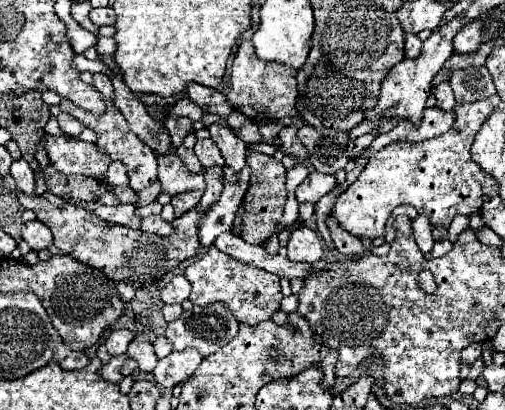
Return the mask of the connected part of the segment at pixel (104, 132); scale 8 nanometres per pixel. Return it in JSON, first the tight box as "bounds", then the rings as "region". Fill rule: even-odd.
{"bounds":[59,73,157,191],"region":[[[97,73],[97,75],[93,77],[93,87],[101,93],[101,97],[103,97],[103,101],[105,101],[105,105],[107,105],[103,115],[89,113],[89,111],[85,111],[85,109],[81,109],[79,105],[73,105],[73,101],[67,101],[67,99],[61,99],[61,103],[59,103],[61,111],[71,113],[71,115],[73,115],[75,119],[79,119],[85,127],[93,129],[93,131],[97,133],[97,145],[99,145],[101,149],[105,149],[105,151],[111,155],[111,159],[119,159],[119,161],[125,163],[127,173],[129,173],[131,187],[133,187],[135,191],[141,191],[141,189],[149,187],[149,185],[157,179],[157,155],[129,129],[129,123],[125,121],[125,117],[123,117],[123,115],[117,111],[117,107],[113,105],[113,85],[111,85],[111,79],[109,79],[107,75],[103,75],[103,73]]]}

